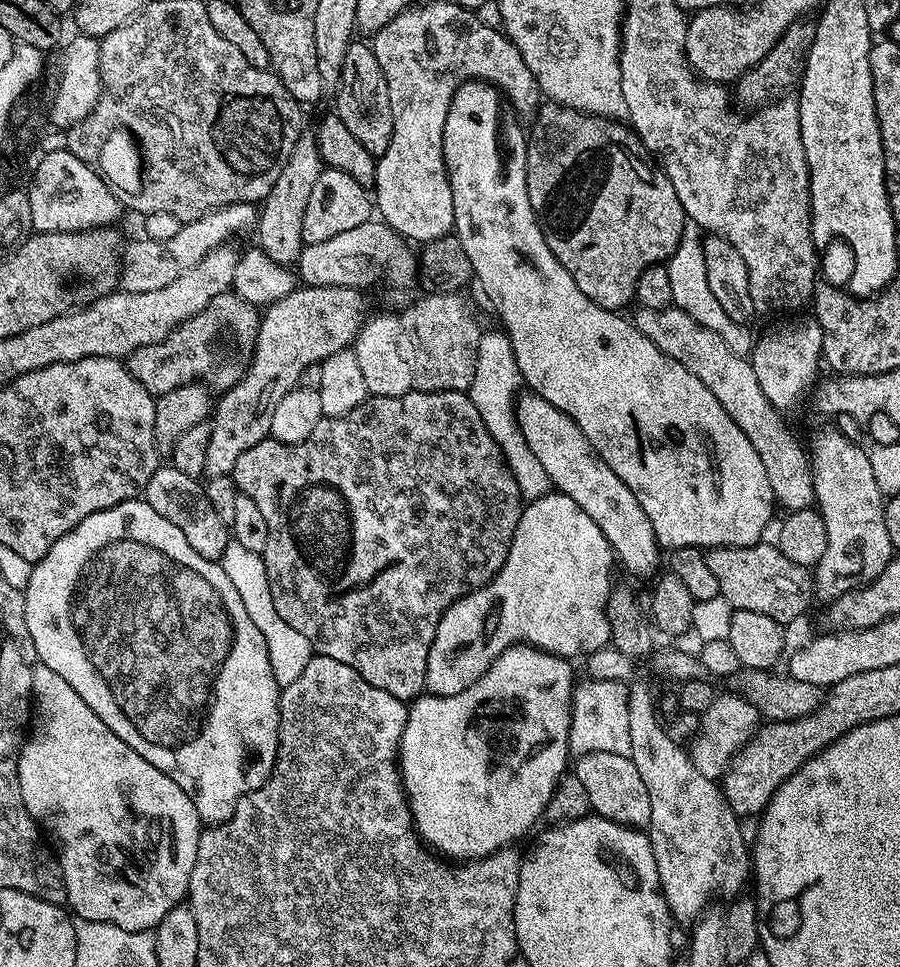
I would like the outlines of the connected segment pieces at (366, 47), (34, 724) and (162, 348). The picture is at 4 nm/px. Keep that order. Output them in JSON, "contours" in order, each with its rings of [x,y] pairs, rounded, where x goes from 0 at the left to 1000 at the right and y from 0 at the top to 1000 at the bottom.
{"contours":[[[[393,43],[384,52],[384,64],[380,64],[378,86],[371,98],[371,119],[384,126],[384,134],[389,134],[389,139],[393,139],[393,143],[398,143],[413,161],[421,163],[429,159],[429,151],[433,151],[433,143],[438,139],[438,118],[433,114],[429,77],[424,77],[424,68],[420,68],[420,60],[416,60],[412,44]]],[[[41,686],[37,691],[36,726],[38,739],[33,745],[33,756],[30,758],[27,768],[22,770],[22,783],[20,784],[22,820],[29,838],[36,843],[41,853],[54,866],[58,863],[68,873],[67,881],[64,877],[64,888],[73,912],[76,935],[79,942],[90,951],[118,953],[127,958],[136,958],[136,962],[146,964],[172,962],[180,953],[180,949],[184,949],[184,945],[189,945],[189,941],[197,938],[209,926],[209,913],[211,904],[216,900],[216,891],[220,883],[220,867],[224,859],[224,849],[216,829],[204,820],[202,813],[198,813],[198,809],[193,809],[184,800],[180,800],[180,796],[176,796],[176,792],[167,792],[167,788],[162,788],[162,784],[158,784],[158,780],[153,780],[148,774],[140,771],[140,767],[136,767],[136,763],[131,763],[131,759],[127,759],[127,755],[122,755],[122,751],[118,751],[118,747],[113,747],[113,743],[109,743],[109,738],[104,738],[104,734],[100,734],[100,730],[96,730],[96,726],[91,726],[91,722],[87,722],[87,718],[82,718],[82,709],[78,709],[78,705],[73,705],[73,701],[60,697],[60,693],[56,693],[56,689]]],[[[254,300],[239,306],[220,325],[216,325],[207,333],[173,356],[158,358],[140,369],[140,380],[170,411],[184,407],[203,397],[226,395],[237,406],[248,407],[259,401],[268,391],[276,386],[276,378],[280,375],[280,363],[284,357],[284,346],[289,340],[290,324],[286,315],[273,312],[268,306]]]]}

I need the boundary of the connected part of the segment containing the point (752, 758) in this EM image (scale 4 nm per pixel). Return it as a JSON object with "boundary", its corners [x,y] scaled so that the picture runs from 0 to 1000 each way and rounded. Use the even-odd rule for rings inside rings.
{"boundary":[[[899,738],[884,745],[852,746],[816,781],[804,802],[802,818],[819,844],[830,846],[848,840],[869,809],[876,807],[900,783],[907,782],[930,765],[924,757],[920,757],[920,765],[911,765],[911,769],[907,769],[907,774],[898,778],[898,745],[902,745]]]}

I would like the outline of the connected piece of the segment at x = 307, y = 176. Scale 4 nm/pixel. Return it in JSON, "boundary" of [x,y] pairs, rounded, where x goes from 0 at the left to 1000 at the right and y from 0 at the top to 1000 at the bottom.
{"boundary":[[[334,135],[331,147],[327,147],[327,155],[322,155],[322,164],[318,166],[318,172],[313,172],[313,180],[309,180],[309,188],[304,188],[304,196],[300,196],[300,201],[291,208],[282,237],[283,243],[289,243],[288,256],[304,271],[324,275],[332,270],[333,259],[339,253],[336,246],[336,221],[340,221],[344,196],[349,196],[353,180],[358,180],[361,173],[351,150],[350,135]]]}

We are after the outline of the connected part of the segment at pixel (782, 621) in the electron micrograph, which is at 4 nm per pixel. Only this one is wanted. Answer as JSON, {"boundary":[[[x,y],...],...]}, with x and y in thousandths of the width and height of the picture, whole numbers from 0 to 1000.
{"boundary":[[[846,560],[842,563],[834,563],[833,565],[802,565],[801,567],[788,567],[782,571],[784,585],[789,585],[789,594],[798,601],[798,610],[814,631],[838,631],[838,635],[851,635],[851,639],[860,639],[860,643],[864,643],[869,647],[876,647],[879,641],[884,641],[898,629],[898,624],[904,620],[904,596],[899,588],[887,585],[887,581],[878,581],[878,577],[873,577],[873,573],[867,571],[866,566],[861,562],[852,563]]]}

